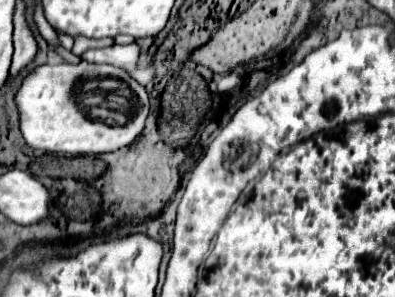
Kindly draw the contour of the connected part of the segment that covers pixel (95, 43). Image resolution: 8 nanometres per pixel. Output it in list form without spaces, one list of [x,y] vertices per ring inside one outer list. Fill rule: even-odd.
[[[76,36],[74,37],[74,46],[71,52],[74,55],[80,56],[88,49],[104,48],[111,46],[112,44],[114,44],[112,38],[89,39],[83,36]]]

